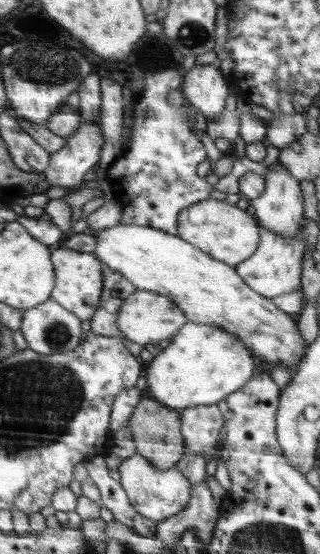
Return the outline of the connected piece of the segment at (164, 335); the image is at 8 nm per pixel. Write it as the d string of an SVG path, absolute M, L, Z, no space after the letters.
M139 290L135 296L127 300L121 312L119 325L131 341L136 341L140 345L166 344L172 341L190 321L187 314L178 306L178 302L174 302L170 297L160 292Z

